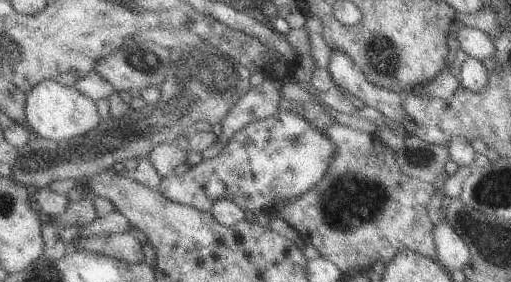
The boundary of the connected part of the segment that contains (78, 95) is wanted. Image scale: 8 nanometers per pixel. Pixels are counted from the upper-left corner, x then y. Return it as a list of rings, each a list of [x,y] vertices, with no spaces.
[[[41,81],[26,97],[25,117],[38,136],[57,143],[68,143],[89,134],[101,123],[97,105],[75,86],[57,81]]]

